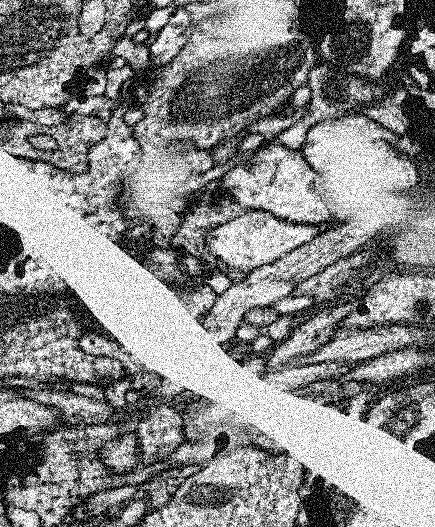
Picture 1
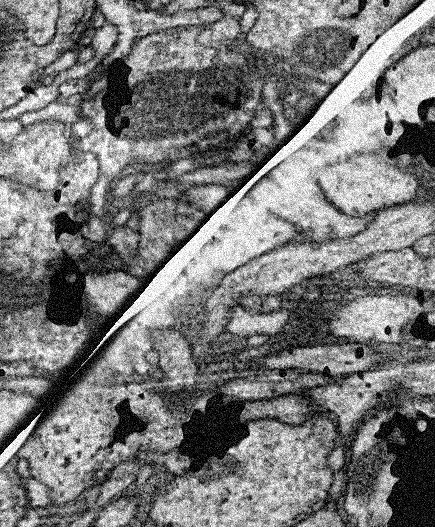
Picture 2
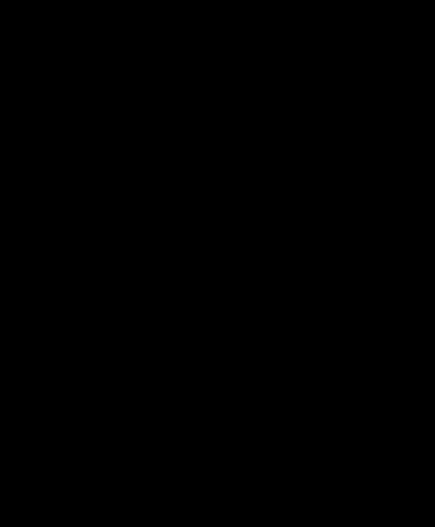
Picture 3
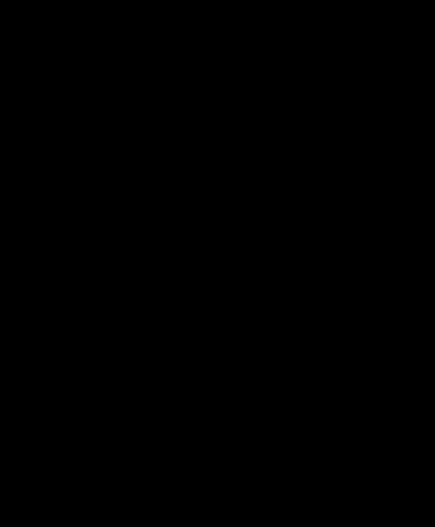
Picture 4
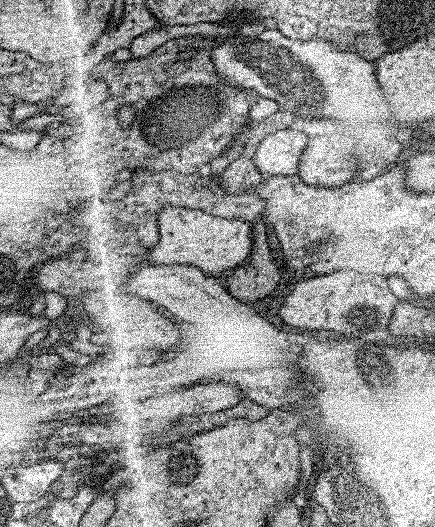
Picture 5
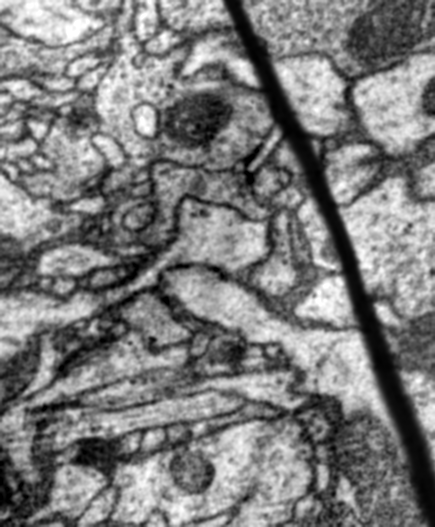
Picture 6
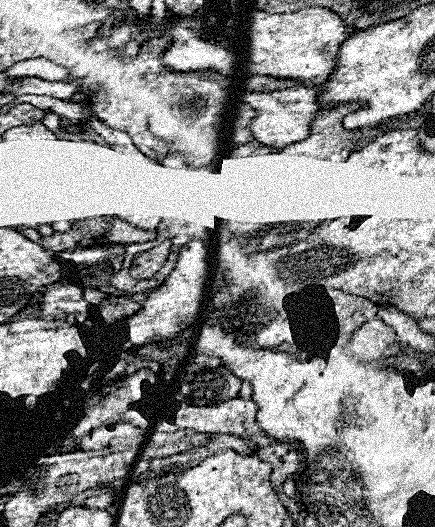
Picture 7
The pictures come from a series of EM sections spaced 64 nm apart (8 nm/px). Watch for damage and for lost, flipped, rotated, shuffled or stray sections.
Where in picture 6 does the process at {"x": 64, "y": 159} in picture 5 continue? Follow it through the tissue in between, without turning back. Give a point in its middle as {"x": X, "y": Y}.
{"x": 80, "y": 169}

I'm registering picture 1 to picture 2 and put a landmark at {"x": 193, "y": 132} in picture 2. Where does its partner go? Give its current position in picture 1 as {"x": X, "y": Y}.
{"x": 238, "y": 118}

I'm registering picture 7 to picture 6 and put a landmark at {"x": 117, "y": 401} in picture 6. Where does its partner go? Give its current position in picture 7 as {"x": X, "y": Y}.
{"x": 127, "y": 444}

